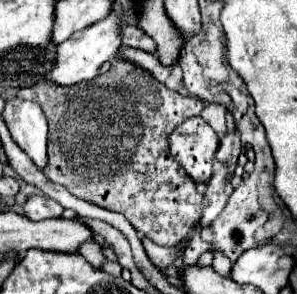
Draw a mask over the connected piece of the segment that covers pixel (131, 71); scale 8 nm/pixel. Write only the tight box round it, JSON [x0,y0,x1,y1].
[17,57,203,247]

